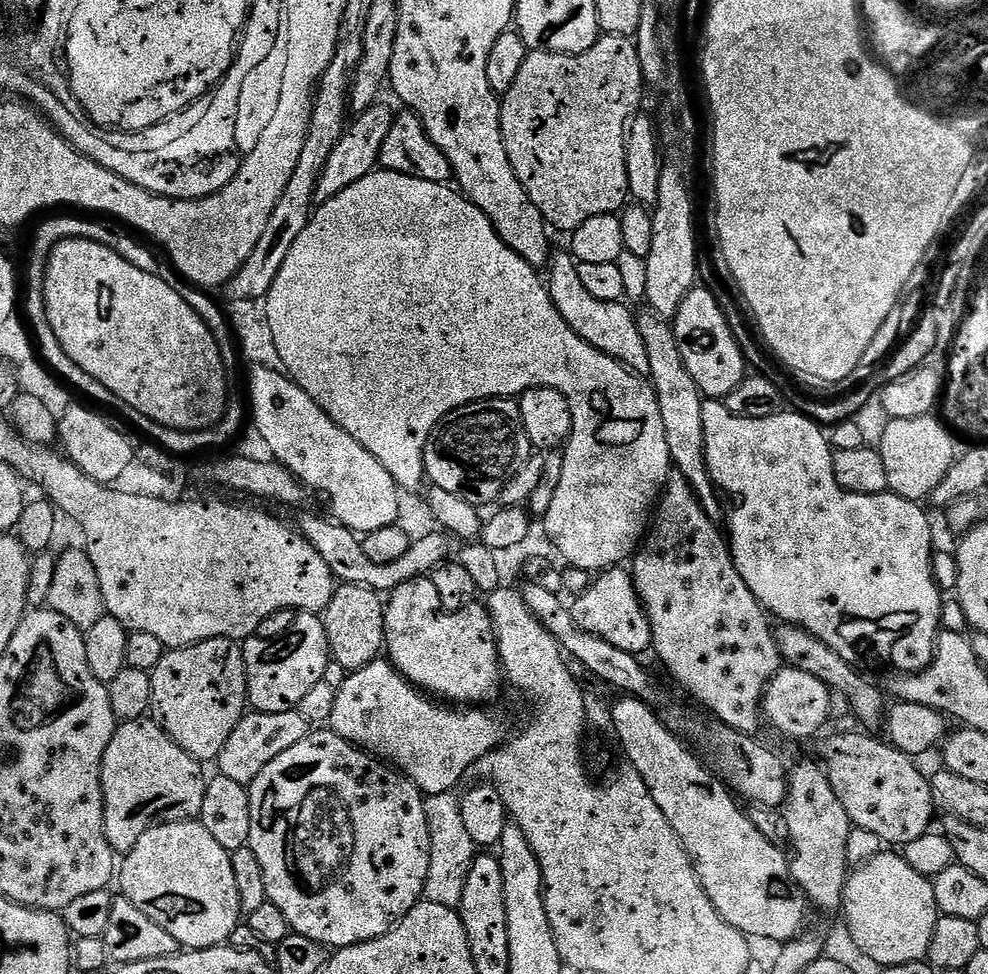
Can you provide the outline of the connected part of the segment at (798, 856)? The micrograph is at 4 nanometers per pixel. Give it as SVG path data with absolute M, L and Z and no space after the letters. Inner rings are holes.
M819 759L800 760L791 765L788 796L784 799L782 811L788 827L787 843L792 844L790 863L797 886L807 896L813 909L839 913L850 875L848 843L854 825L846 814L846 806L842 806L838 794L834 794L830 778Z

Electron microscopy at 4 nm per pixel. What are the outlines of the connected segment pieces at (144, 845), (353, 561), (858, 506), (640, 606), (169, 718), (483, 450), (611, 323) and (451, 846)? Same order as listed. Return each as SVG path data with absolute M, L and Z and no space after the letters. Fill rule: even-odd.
M199 819L179 820L169 824L159 824L138 842L123 857L118 868L118 884L123 899L134 902L146 918L154 918L170 938L180 943L181 949L195 950L197 948L219 948L227 945L232 939L232 932L241 923L242 913L238 902L238 886L234 883L234 866L232 857L217 840L202 826Z
M304 516L298 523L298 531L301 536L310 542L314 550L322 557L322 562L330 566L333 577L340 584L353 584L354 586L366 586L370 590L381 594L391 594L404 583L417 578L427 577L440 564L449 559L449 537L443 531L428 532L425 536L416 536L412 544L402 554L402 558L394 562L373 562L366 554L363 543L358 539L357 533L350 531L346 526L336 523L331 518L323 520L320 516Z
M708 398L702 406L702 426L706 434L706 466L710 470L712 480L729 501L732 499L736 503L733 508L731 505L726 516L726 539L732 549L732 561L738 574L742 574L742 582L750 586L750 594L754 594L754 598L764 607L769 617L776 619L777 616L777 621L806 629L810 634L814 634L814 638L826 642L830 650L847 660L859 661L860 652L866 651L869 644L873 654L882 663L893 664L897 673L911 674L923 670L936 653L936 638L942 628L942 593L932 573L932 524L928 521L927 514L920 509L923 507L915 500L895 496L889 491L882 494L844 492L842 486L838 486L838 478L834 478L834 466L830 462L834 449L825 429L811 416L799 411L785 410L770 418L742 418L730 414L730 410L726 410L726 406L719 399Z
M617 566L599 573L592 585L573 600L576 601L571 601L570 604L572 617L582 630L601 636L606 642L618 646L618 650L641 654L640 652L647 653L651 649L652 627L648 615L631 575L623 567Z
M214 638L191 644L189 648L165 651L162 662L158 662L158 666L152 671L151 719L155 720L160 725L160 729L195 760L215 761L222 746L226 746L226 738L234 734L234 726L238 726L238 722L246 715L248 707L248 679L244 665L244 650L235 640Z
M512 398L478 400L467 404L442 418L430 434L424 447L424 475L435 487L458 494L466 502L477 506L496 504L500 491L522 470L522 466L534 455L530 438L526 438L526 426L522 426L519 403Z
M568 250L558 253L557 256L555 253L547 265L548 293L558 314L562 314L566 326L570 326L570 330L574 330L578 338L590 342L590 346L614 358L633 374L641 378L647 377L650 370L650 358L646 354L646 342L642 342L642 334L634 323L634 312L631 312L627 308L629 305L624 302L598 302L598 298L593 298L586 290L582 278L578 278L576 266L577 261Z
M451 791L429 796L425 799L424 809L431 834L431 858L423 897L436 905L457 909L461 902L466 876L470 872L478 849L470 834L467 834L466 826L463 825L457 793Z

